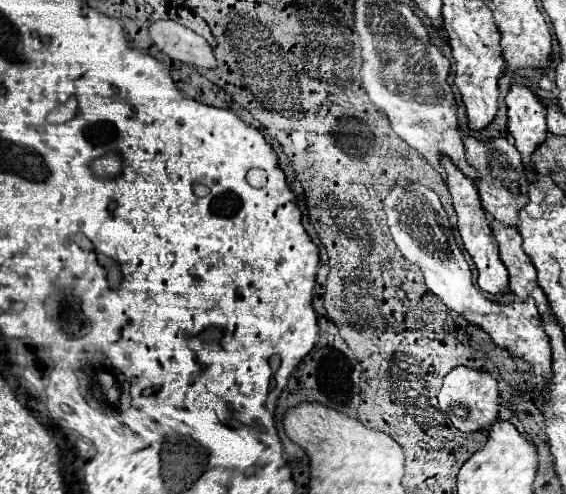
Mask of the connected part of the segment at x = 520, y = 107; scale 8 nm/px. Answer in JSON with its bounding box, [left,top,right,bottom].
[505,83,547,169]

